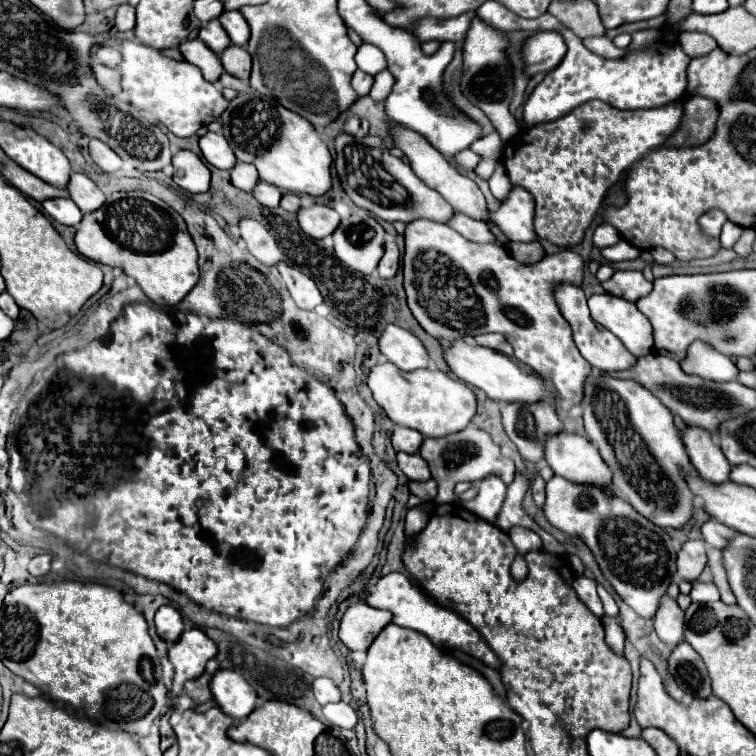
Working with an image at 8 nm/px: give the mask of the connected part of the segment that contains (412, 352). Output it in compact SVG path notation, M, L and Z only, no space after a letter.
M387 325L379 339L381 353L401 371L415 371L427 367L429 355L423 343L399 325Z

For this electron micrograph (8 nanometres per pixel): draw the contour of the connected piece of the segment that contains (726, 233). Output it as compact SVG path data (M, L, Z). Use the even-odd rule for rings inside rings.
M727 221L723 225L723 231L721 231L721 245L725 249L731 249L737 243L737 239L741 237L741 233L743 233L743 227L741 225L735 225L735 223Z

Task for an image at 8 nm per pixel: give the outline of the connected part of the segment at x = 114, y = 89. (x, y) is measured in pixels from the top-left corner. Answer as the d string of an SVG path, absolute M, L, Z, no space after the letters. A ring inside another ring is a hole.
M93 63L91 69L93 69L95 79L99 81L99 85L101 85L105 91L109 91L109 93L113 93L113 95L115 95L115 93L121 93L121 89L119 89L119 71L117 71L117 69L105 67L105 65L101 65L101 63Z

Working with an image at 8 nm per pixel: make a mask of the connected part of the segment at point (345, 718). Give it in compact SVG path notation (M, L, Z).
M339 701L339 703L329 703L323 707L323 713L329 723L343 727L343 729L353 729L357 723L357 713L351 705Z

